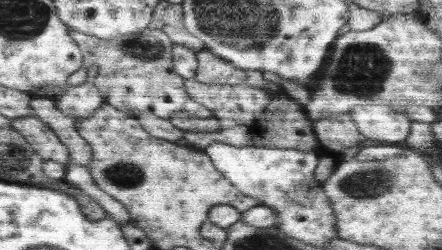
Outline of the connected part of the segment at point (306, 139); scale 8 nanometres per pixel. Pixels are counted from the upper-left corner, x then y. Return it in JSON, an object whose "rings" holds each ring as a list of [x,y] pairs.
{"rings":[[[277,93],[270,96],[266,107],[266,121],[270,121],[272,132],[262,132],[254,136],[254,147],[276,146],[276,148],[309,151],[319,142],[313,132],[313,122],[306,118],[302,106],[296,104],[290,96]]]}

